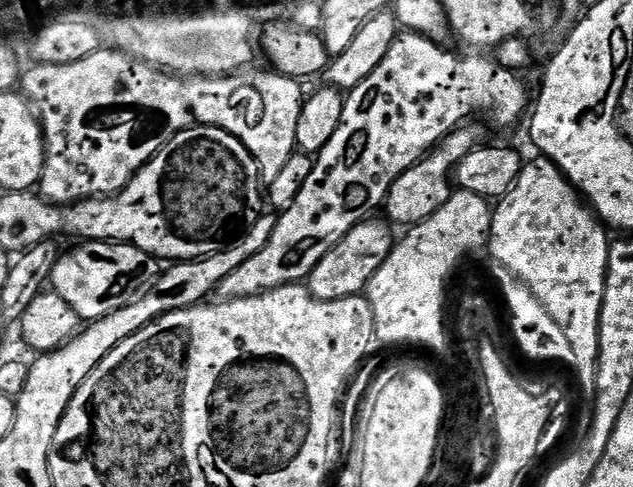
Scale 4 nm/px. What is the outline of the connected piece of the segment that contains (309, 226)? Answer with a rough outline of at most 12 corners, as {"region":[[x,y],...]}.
{"region":[[402,31],[345,96],[267,246],[216,295],[309,277],[399,174],[486,112],[518,73]]}

